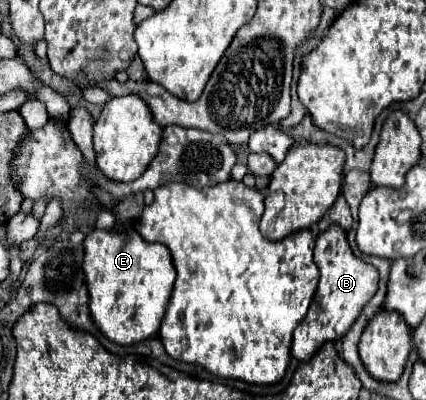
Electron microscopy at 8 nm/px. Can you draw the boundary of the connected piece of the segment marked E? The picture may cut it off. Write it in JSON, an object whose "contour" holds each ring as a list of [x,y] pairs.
{"contour":[[[92,229],[84,239],[82,267],[90,293],[90,317],[110,341],[132,345],[158,333],[176,279],[166,245],[148,243],[134,229],[126,233]]]}

